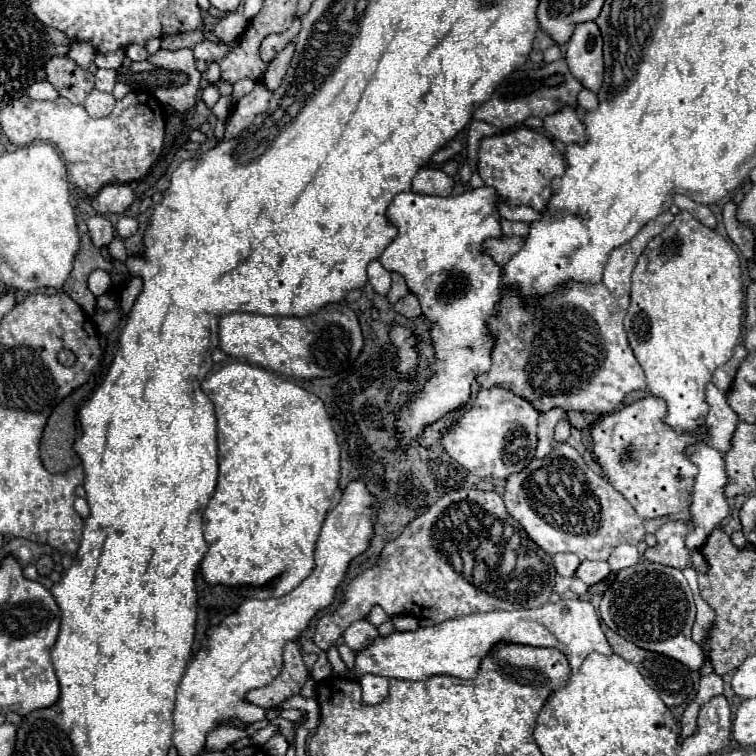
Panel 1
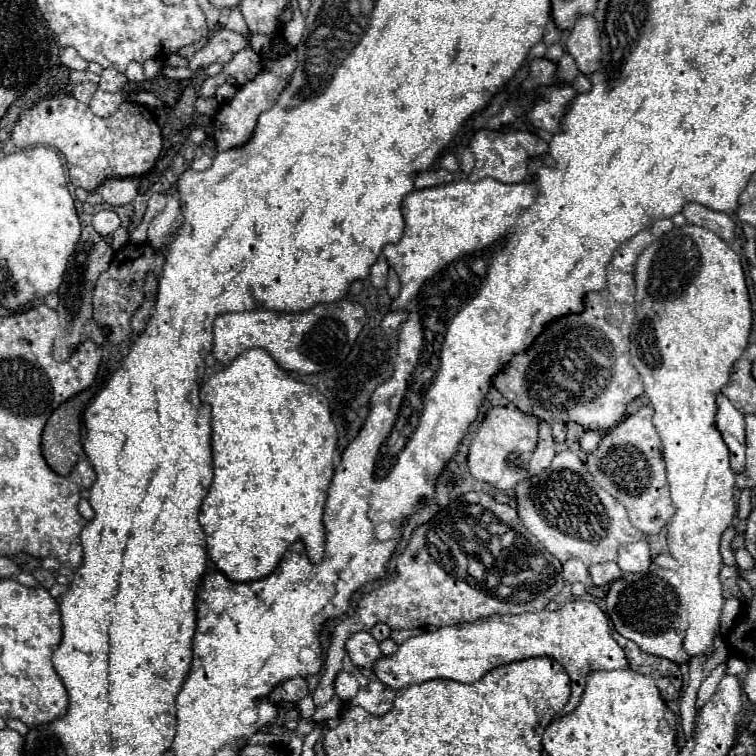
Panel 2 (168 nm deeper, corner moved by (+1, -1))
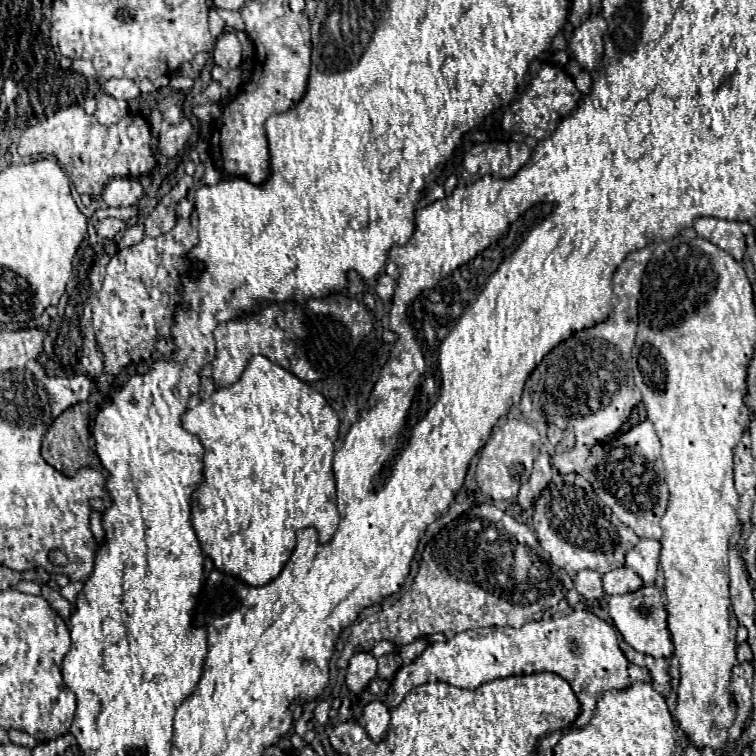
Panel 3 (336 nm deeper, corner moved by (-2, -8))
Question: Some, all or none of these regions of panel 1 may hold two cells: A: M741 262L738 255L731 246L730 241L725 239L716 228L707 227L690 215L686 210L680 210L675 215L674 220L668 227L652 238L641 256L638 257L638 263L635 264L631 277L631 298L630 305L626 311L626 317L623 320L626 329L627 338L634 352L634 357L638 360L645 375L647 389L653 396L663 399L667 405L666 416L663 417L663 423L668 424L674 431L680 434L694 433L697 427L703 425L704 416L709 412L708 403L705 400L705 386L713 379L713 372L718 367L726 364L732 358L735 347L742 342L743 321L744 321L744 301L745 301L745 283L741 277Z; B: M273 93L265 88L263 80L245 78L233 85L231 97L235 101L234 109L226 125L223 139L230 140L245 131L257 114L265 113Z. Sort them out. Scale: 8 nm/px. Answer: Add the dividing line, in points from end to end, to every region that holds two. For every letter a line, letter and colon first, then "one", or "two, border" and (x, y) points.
A: one
B: two, border (257, 81), (248, 93), (235, 101)

